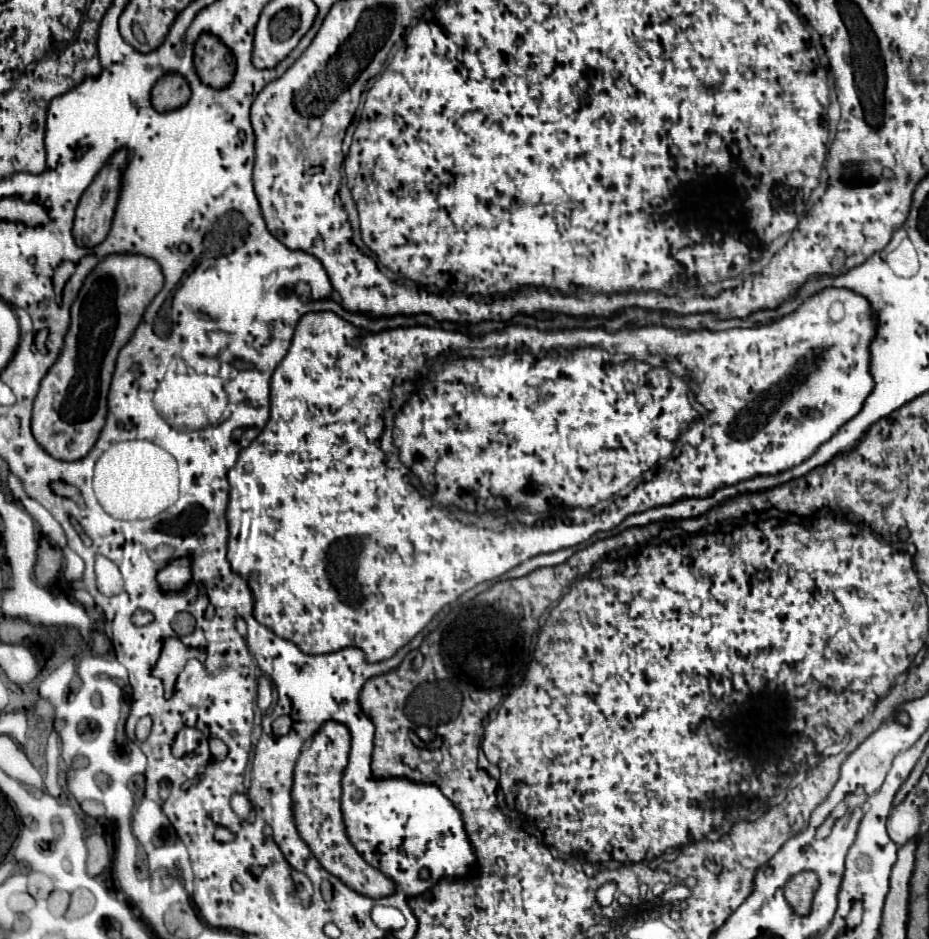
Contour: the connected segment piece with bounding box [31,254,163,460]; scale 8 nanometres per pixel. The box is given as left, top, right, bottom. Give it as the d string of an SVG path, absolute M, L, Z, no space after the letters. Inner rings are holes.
M109 254L85 278L71 306L71 324L63 350L41 380L33 404L33 436L53 458L79 460L97 442L105 424L107 390L117 354L129 342L145 308L161 288L161 266L141 254Z

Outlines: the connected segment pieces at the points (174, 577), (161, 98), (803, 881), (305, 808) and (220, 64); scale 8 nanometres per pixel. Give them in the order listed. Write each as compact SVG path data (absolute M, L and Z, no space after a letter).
M187 558L173 560L171 564L167 564L157 574L157 580L163 586L163 590L179 590L179 588L183 588L191 580L191 560L187 560Z
M167 72L165 76L161 76L151 90L151 102L159 112L175 110L183 106L189 98L191 98L189 82L177 72Z
M801 872L785 886L785 898L797 916L809 916L815 890L819 886L815 872Z
M327 722L315 736L307 750L301 752L295 774L293 774L293 816L295 826L303 842L311 848L315 858L321 862L321 866L337 876L341 882L351 886L355 892L365 894L369 898L383 898L391 894L393 886L375 870L373 866L367 866L367 862L359 856L355 846L349 842L343 814L341 814L341 778L347 768L351 750L351 736L347 726L337 722Z
M201 34L195 42L195 70L203 84L211 88L225 88L235 74L229 64L229 48L213 34Z

